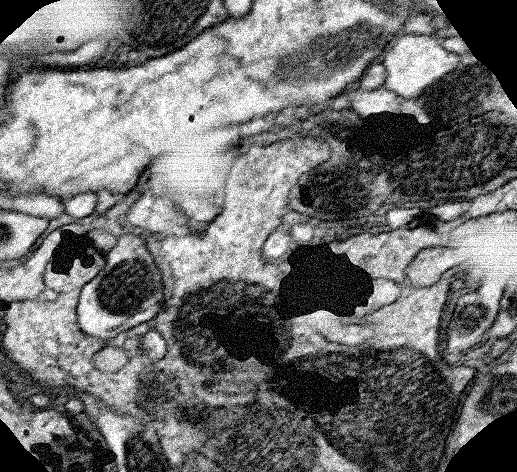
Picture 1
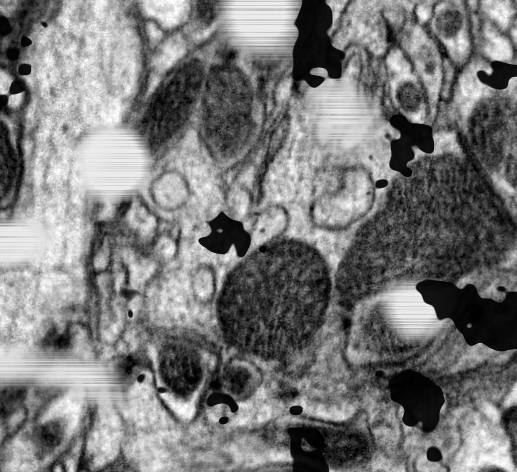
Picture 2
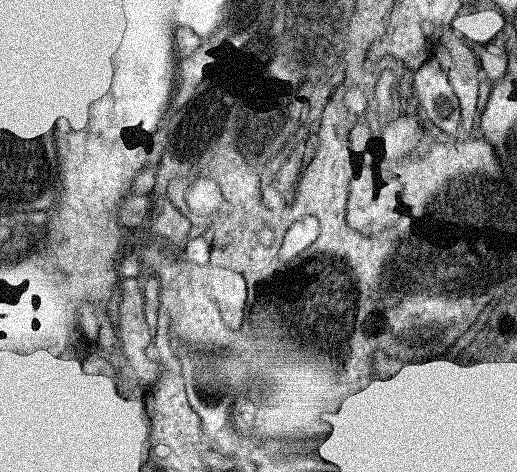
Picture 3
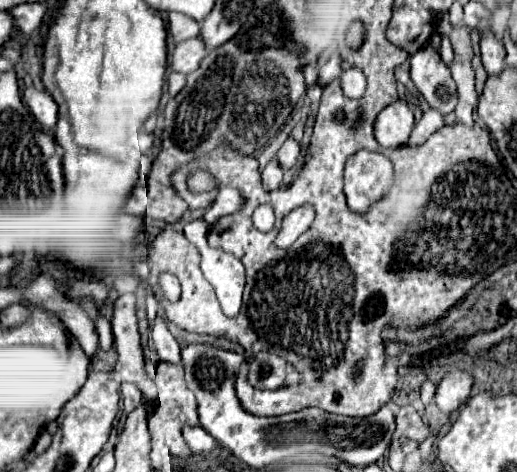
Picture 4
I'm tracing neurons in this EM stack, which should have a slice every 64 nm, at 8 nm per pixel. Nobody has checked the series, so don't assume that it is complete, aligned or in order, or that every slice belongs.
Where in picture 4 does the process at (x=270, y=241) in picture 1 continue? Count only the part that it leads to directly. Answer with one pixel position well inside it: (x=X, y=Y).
(x=272, y=175)

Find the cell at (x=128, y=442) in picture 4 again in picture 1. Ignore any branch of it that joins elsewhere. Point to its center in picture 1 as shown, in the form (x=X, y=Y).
(x=24, y=283)

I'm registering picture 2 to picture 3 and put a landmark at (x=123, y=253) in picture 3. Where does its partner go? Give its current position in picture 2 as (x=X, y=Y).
(x=90, y=248)

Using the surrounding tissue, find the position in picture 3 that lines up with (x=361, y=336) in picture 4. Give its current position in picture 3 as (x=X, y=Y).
(x=363, y=352)

